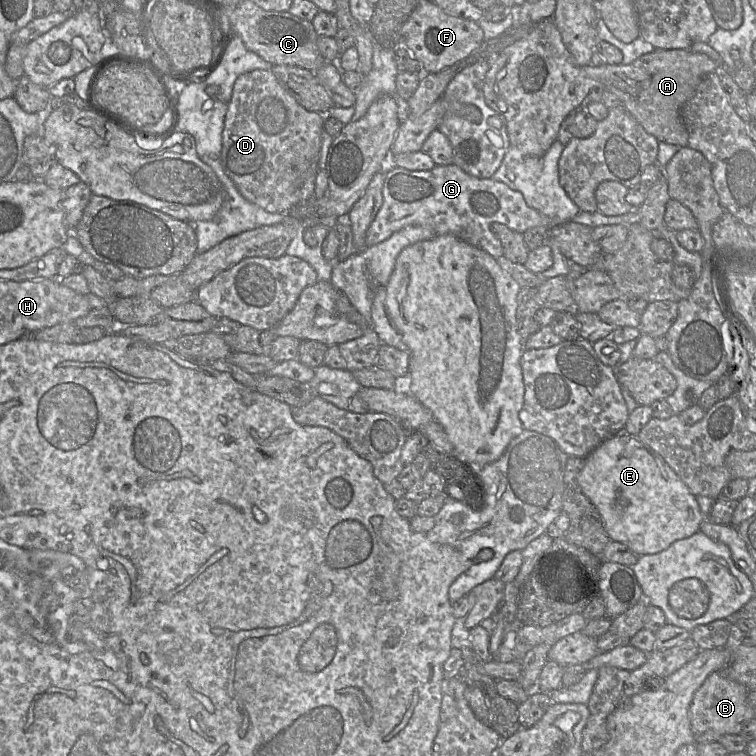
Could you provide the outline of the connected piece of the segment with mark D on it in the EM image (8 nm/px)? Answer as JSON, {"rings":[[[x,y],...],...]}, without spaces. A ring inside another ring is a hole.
{"rings":[[[252,70],[240,75],[233,87],[231,100],[228,103],[227,112],[224,119],[222,131],[221,164],[227,176],[233,181],[240,194],[249,202],[258,205],[267,212],[287,213],[289,209],[314,196],[315,179],[318,172],[318,161],[322,143],[322,133],[324,131],[324,118],[321,113],[308,111],[301,106],[296,99],[291,96],[278,82],[273,72],[270,70]]]}

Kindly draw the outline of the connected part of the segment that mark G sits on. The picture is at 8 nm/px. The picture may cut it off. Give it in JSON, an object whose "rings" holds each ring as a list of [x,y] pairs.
{"rings":[[[389,164],[383,172],[382,205],[366,232],[367,247],[383,242],[406,226],[414,225],[431,229],[436,236],[452,234],[496,259],[504,256],[504,250],[501,241],[491,230],[492,223],[504,224],[509,229],[523,234],[535,227],[551,229],[557,226],[553,220],[529,207],[519,191],[512,190],[492,178],[480,179],[471,176],[455,164],[438,165],[427,171],[411,171]]]}

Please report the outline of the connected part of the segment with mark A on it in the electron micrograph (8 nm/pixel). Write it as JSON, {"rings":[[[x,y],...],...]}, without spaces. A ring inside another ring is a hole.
{"rings":[[[553,19],[538,22],[523,38],[504,48],[486,73],[483,93],[486,104],[505,119],[509,141],[523,156],[542,157],[557,140],[563,120],[572,111],[580,108],[593,88],[614,93],[622,106],[639,122],[644,130],[659,142],[686,147],[688,132],[680,117],[680,108],[690,100],[701,80],[715,72],[717,65],[707,55],[690,49],[655,49],[644,54],[628,65],[579,66],[565,47],[562,36]],[[503,99],[507,110],[500,112],[498,102]]]}

